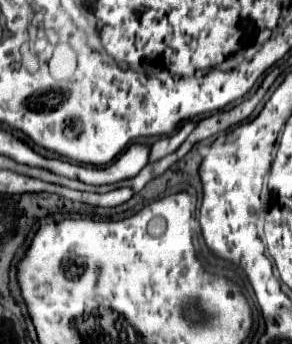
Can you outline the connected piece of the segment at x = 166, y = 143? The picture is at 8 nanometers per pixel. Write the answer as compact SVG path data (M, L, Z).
M188 121L180 131L176 131L174 135L170 135L170 137L162 137L162 139L158 139L152 147L150 147L150 163L154 163L154 161L158 161L160 157L166 157L168 153L174 153L184 141L186 141L186 137L192 133L192 129L196 127L196 123L194 121Z

